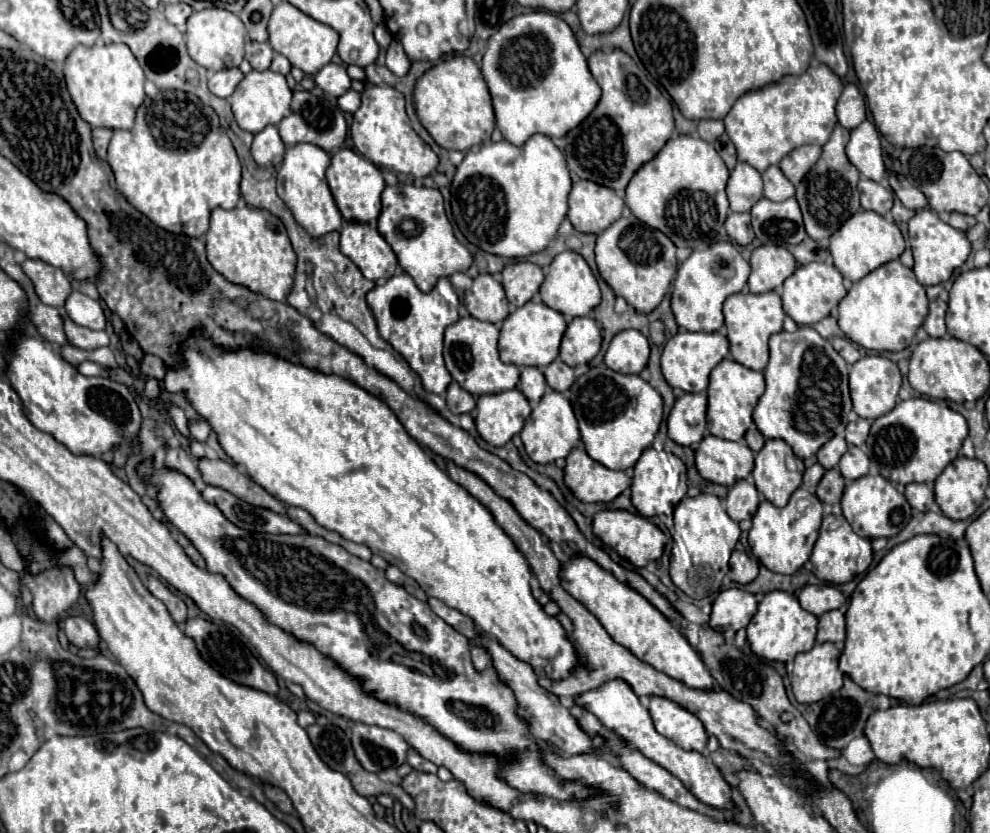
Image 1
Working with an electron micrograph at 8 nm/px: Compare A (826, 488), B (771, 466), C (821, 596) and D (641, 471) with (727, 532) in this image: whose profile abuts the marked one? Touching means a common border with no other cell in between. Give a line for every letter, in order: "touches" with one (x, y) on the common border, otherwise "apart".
A: apart
B: apart
C: apart
D: touches (678, 502)

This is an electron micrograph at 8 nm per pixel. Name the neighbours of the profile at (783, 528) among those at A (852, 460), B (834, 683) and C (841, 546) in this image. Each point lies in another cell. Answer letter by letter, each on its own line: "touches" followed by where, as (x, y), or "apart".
A: apart
B: apart
C: touches (816, 540)

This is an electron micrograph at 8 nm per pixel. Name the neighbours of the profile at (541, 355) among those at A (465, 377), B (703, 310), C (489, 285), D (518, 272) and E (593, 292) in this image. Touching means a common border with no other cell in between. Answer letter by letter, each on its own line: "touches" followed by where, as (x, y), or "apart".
A: touches (498, 352)
B: apart
C: touches (506, 318)
D: touches (524, 304)
E: touches (553, 309)

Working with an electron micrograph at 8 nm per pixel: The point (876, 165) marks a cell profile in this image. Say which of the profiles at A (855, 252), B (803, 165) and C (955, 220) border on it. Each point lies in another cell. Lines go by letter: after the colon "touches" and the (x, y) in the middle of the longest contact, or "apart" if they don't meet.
A: apart
B: apart
C: apart

